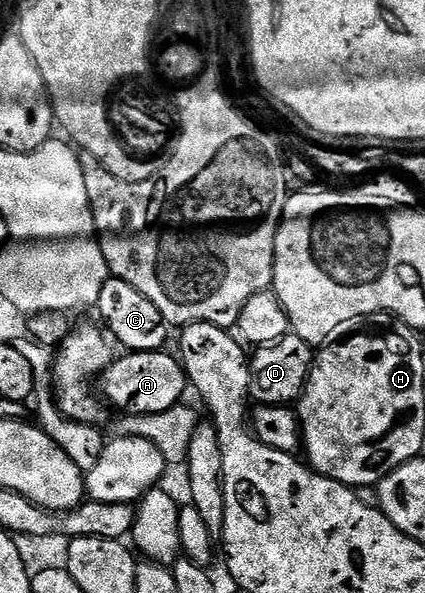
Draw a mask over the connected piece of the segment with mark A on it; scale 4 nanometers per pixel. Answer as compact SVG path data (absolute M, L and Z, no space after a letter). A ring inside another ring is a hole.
M127 352L126 357L111 360L110 366L103 371L100 378L100 393L107 402L111 401L123 414L158 413L168 411L183 400L182 392L188 389L188 378L182 362L177 356L169 357L169 352L156 353Z

